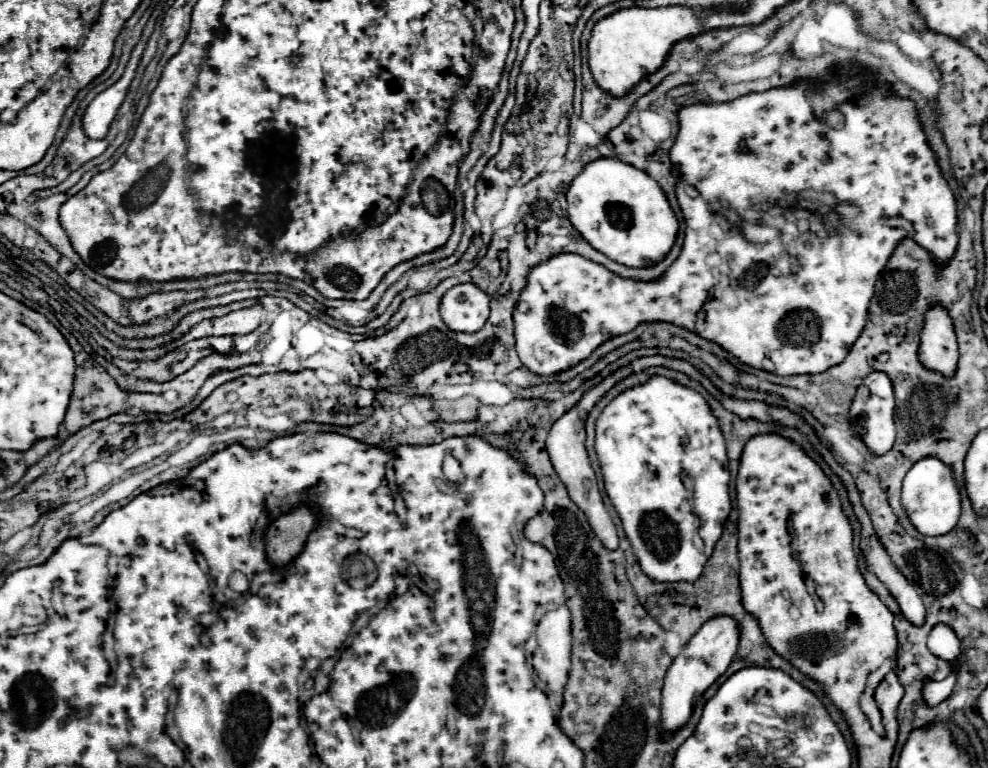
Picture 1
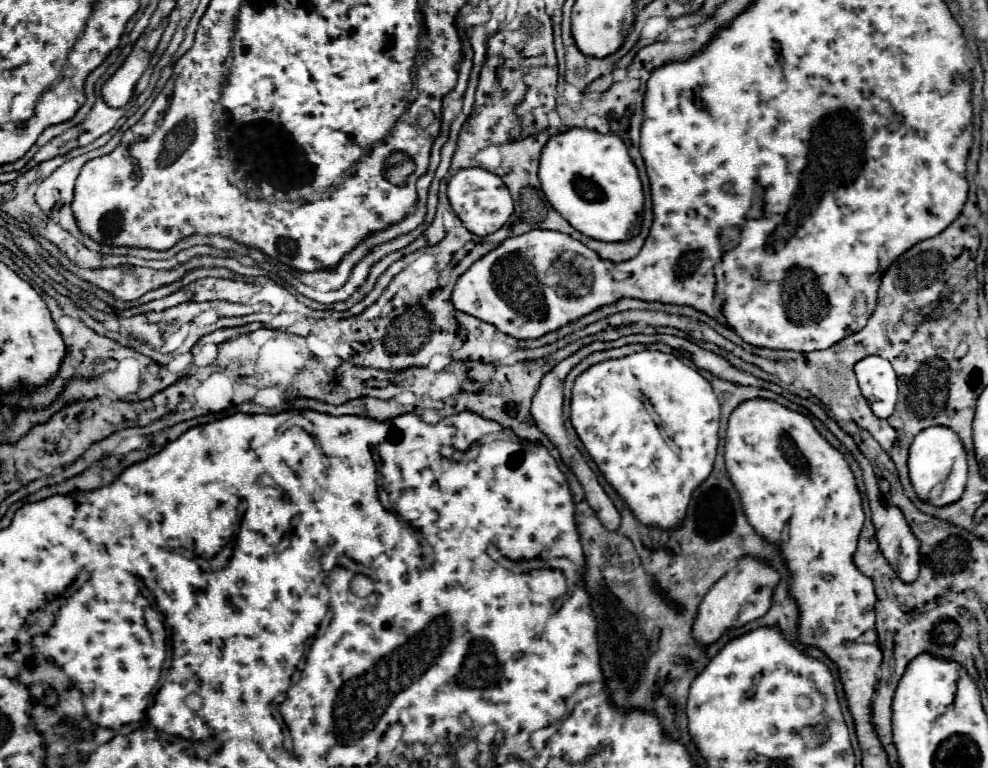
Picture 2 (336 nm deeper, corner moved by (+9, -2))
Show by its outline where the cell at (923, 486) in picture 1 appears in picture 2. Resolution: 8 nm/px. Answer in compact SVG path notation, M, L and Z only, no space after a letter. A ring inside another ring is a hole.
M931 426L921 430L911 444L909 476L915 492L935 506L945 506L959 500L967 482L967 452L963 442L947 426Z

